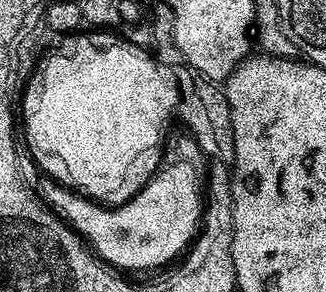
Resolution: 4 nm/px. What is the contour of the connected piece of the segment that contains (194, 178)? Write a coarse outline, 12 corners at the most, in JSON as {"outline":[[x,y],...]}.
{"outline":[[194,166],[117,207],[47,177],[38,199],[108,265],[156,265],[196,221]]}

